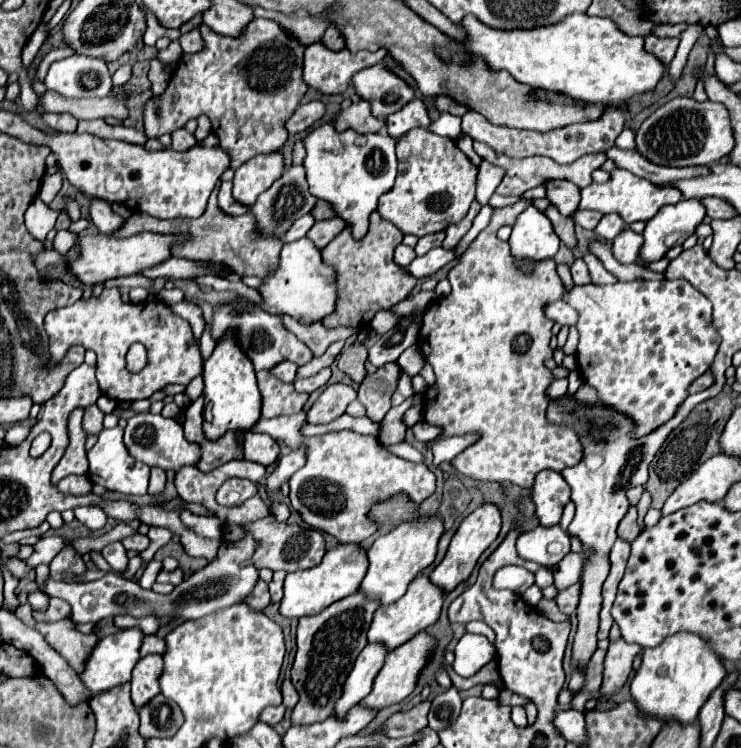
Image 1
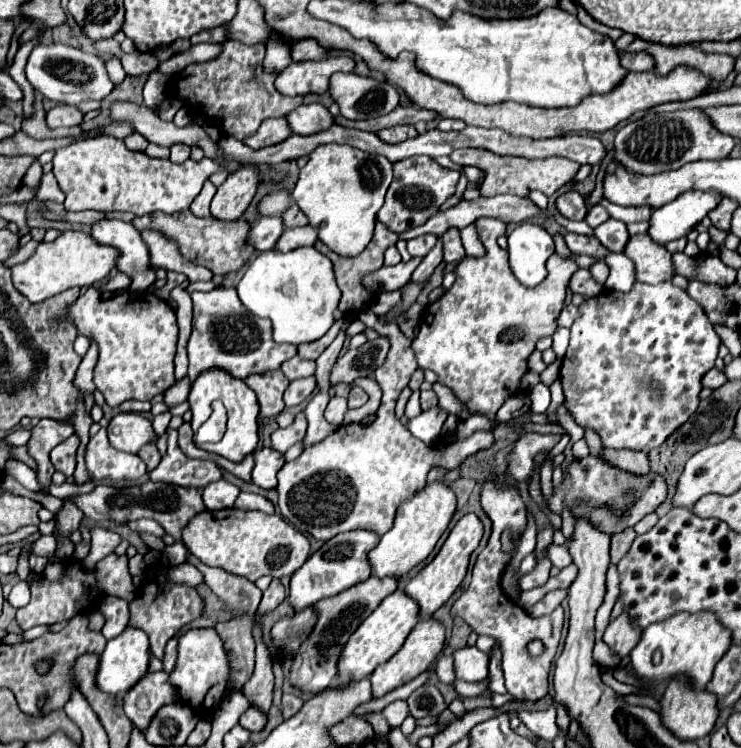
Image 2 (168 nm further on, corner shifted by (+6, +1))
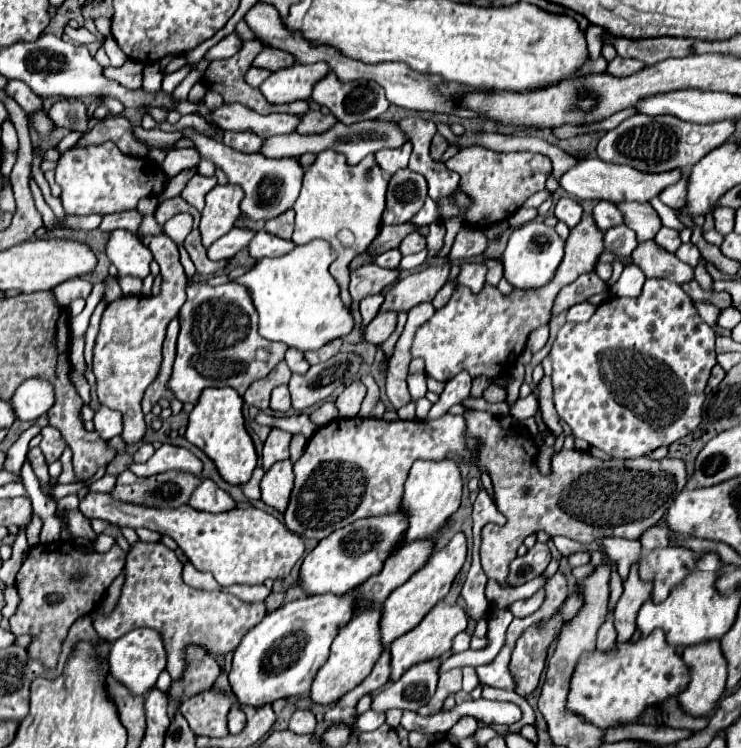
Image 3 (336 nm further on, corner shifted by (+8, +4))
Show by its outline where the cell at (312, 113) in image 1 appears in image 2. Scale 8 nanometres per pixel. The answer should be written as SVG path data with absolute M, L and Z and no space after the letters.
M272 118L272 120L264 120L260 124L260 128L252 136L244 138L242 142L252 150L260 150L266 146L280 144L288 136L290 136L290 128L286 128L286 120L284 118Z

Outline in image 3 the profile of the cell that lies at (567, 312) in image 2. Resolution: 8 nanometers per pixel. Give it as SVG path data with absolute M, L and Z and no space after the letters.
M580 303L580 305L572 305L572 309L566 311L566 321L588 321L590 315L594 313L594 305L590 303Z

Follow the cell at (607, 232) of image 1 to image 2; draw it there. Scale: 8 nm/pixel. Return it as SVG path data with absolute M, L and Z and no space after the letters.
M610 218L606 224L600 224L598 228L594 228L594 234L604 248L608 248L610 252L616 252L616 254L624 252L624 246L630 238L626 224L620 220L614 220L614 218Z

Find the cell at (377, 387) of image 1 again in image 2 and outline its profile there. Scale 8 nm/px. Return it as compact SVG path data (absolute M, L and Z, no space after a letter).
M354 386L348 394L348 408L360 408L362 404L366 404L366 400L368 400L368 394L360 386Z

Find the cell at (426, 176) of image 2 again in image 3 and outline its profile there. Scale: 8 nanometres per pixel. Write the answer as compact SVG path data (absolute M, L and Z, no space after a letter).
M400 169L400 173L394 173L388 183L382 225L400 225L410 221L422 209L426 197L426 177L410 169Z

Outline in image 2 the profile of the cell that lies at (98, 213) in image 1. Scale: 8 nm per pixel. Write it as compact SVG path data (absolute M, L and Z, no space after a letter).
M100 220L92 226L92 238L102 246L112 246L120 252L116 268L132 280L130 290L144 292L154 284L156 272L150 264L148 246L132 224L120 220Z

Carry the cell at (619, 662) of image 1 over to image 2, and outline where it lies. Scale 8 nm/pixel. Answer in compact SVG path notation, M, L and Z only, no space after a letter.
M622 612L616 620L612 620L604 632L604 642L620 656L628 656L630 650L638 644L640 640L640 628L636 624L632 624L630 616L626 612Z

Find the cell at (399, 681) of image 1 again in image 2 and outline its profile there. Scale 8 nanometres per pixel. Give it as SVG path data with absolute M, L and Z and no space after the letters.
M428 618L428 620L420 620L412 632L408 634L404 646L388 660L384 662L382 666L378 666L374 670L374 674L370 676L370 682L372 682L372 690L374 690L374 698L380 698L388 692L392 692L394 688L398 688L400 684L416 678L418 674L426 672L426 668L430 668L436 660L436 656L442 652L444 648L444 642L446 642L446 628L440 620L434 620L434 618Z

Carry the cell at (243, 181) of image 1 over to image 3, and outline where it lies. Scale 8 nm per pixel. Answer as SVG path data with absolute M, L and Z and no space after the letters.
M226 183L226 185L216 185L208 195L206 195L206 207L202 211L202 221L200 221L200 233L202 233L202 243L210 247L216 239L226 235L236 219L240 217L240 201L244 197L244 191L238 185Z

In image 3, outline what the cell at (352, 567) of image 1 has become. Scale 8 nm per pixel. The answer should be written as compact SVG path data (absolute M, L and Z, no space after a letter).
M400 513L384 517L366 517L354 521L348 527L336 529L304 557L304 563L300 567L300 587L306 591L306 595L322 595L322 593L340 595L354 589L368 577L382 571L384 561L398 547L404 529L406 523Z

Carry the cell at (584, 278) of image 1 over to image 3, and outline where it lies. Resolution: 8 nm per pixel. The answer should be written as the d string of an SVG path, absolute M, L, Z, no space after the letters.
M594 271L584 273L576 281L572 281L572 285L566 285L562 289L562 293L556 297L554 315L558 315L560 311L566 311L568 307L572 307L576 303L586 301L590 295L598 295L598 293L606 293L606 291L608 291L608 283L602 281Z

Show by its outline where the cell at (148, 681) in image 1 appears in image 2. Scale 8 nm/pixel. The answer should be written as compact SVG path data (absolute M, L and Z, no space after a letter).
M150 672L128 694L124 694L124 714L130 722L144 732L156 712L178 700L178 690L170 684L166 672Z

